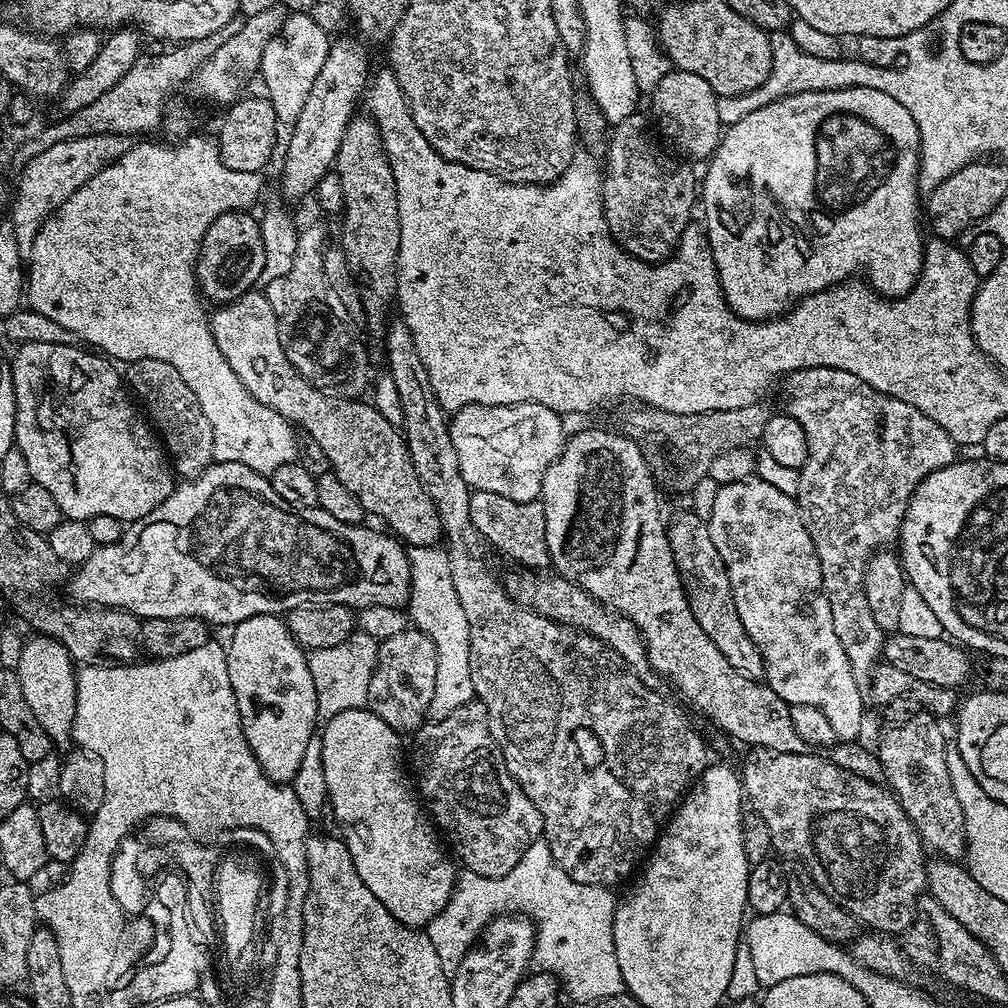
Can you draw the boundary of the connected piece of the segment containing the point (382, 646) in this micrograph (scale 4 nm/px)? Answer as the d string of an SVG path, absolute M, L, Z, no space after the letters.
M407 626L394 637L379 641L377 662L369 682L368 711L378 714L396 732L415 733L425 723L437 674L438 654L434 642L416 627Z

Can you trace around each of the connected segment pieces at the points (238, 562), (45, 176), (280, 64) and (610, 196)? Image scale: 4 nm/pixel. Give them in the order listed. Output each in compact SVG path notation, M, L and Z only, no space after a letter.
M213 462L208 465L205 472L177 483L172 489L170 498L166 498L162 506L150 510L150 514L142 518L131 521L125 527L122 538L118 538L118 542L97 546L90 554L90 558L86 558L86 562L71 573L70 585L72 584L73 596L71 599L80 606L123 608L124 611L132 612L136 617L144 620L189 616L205 620L210 626L216 626L216 624L235 626L241 624L246 618L287 614L292 608L301 608L304 604L345 604L347 608L353 610L370 606L399 608L407 601L410 587L408 553L395 535L387 531L375 532L372 528L364 527L363 523L338 522L338 518L326 514L326 510L321 508L292 508L286 502L282 502L278 494L274 494L274 486L267 475L250 470L250 466L242 466L238 462Z
M111 132L102 133L100 136L82 137L81 140L68 139L55 144L28 162L18 177L20 184L17 192L15 189L14 201L10 206L10 223L21 255L26 256L31 252L33 238L40 232L45 221L56 212L58 206L68 199L70 194L74 194L79 186L84 185L94 174L116 159L117 149L121 147L120 142L121 137Z
M292 14L278 30L276 36L270 38L262 50L259 79L264 79L263 91L266 99L274 106L277 117L295 118L306 106L306 97L310 95L310 86L318 79L322 65L326 63L330 36L308 16Z
M643 114L626 118L611 129L606 140L608 161L602 164L602 199L604 217L610 234L624 251L634 258L645 260L647 264L658 264L668 259L676 251L682 234L693 223L692 207L698 204L698 176L692 173L693 165L679 155L663 148L656 141L657 133L648 125Z

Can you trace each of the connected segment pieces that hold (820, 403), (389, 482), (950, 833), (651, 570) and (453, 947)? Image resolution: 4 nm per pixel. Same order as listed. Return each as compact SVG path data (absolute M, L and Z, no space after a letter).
M803 368L797 372L787 373L783 377L782 383L784 383L784 396L788 399L786 412L797 419L798 425L802 426L808 447L805 464L798 470L800 481L794 499L796 505L800 507L800 517L814 542L818 562L822 566L822 586L826 598L830 602L830 618L834 618L834 634L838 634L838 642L842 642L842 650L846 650L846 658L850 658L850 666L854 670L854 674L858 678L868 678L871 677L876 665L881 663L886 633L879 628L878 622L874 622L874 614L870 614L870 605L866 602L866 590L864 589L864 568L874 550L884 550L897 543L900 526L904 521L904 514L914 490L926 477L934 474L934 470L942 470L946 466L956 463L958 445L950 438L950 434L946 434L946 430L942 430L942 426L938 426L938 422L934 422L934 418L930 418L926 414L922 414L922 410L910 406L910 402L902 402L898 398L874 390L874 386L862 382L862 378L858 378L858 374L846 374L846 370L837 368Z
M260 290L248 292L228 304L221 304L215 311L216 313L211 313L210 323L220 358L228 363L234 374L238 374L238 382L246 386L249 394L258 402L262 402L262 406L282 414L282 418L286 418L289 424L318 442L325 457L329 459L332 473L336 475L338 482L342 482L342 486L346 486L346 490L350 490L350 494L354 494L354 498L358 498L365 513L372 515L373 512L378 519L385 520L389 524L387 527L405 545L435 545L442 536L438 510L430 494L426 494L418 474L414 474L414 462L410 462L408 443L404 441L401 429L388 422L372 402L363 404L365 401L360 398L333 396L331 392L318 390L301 378L298 370L294 370L294 366L286 358L286 350L282 350L277 305L275 308Z
M919 714L888 728L880 736L880 745L874 748L876 757L880 760L880 770L887 787L890 789L896 801L902 806L902 810L910 818L910 822L916 827L916 833L929 853L937 857L959 861L966 852L964 838L964 819L962 808L958 806L958 798L954 794L954 786L950 782L950 774L946 766L946 754L949 749L944 745L944 732L939 728L937 717L931 714Z
M584 428L581 432L576 432L567 437L564 449L560 452L560 456L546 470L546 474L542 478L542 490L540 491L540 503L546 510L546 546L548 547L548 558L551 567L555 569L561 576L567 576L576 581L580 588L599 600L605 608L611 609L613 612L624 617L639 632L639 637L644 643L644 651L648 653L648 666L653 673L657 672L664 680L669 680L676 687L676 692L689 704L692 708L697 708L710 723L721 728L728 736L733 736L736 740L741 740L744 746L754 748L765 748L766 750L774 750L775 752L785 752L786 754L802 754L809 751L810 745L802 742L802 738L798 738L798 734L794 734L794 724L790 722L790 706L782 698L778 698L778 694L774 694L774 690L769 688L767 683L751 680L750 678L742 678L742 674L738 674L738 670L734 670L730 666L730 662L726 662L726 658L722 658L718 646L714 646L714 642L710 642L710 638L706 638L706 630L702 630L702 626L698 626L698 618L694 618L692 608L688 604L688 593L686 591L685 581L676 570L674 562L674 554L670 550L670 542L668 541L668 530L666 527L666 516L660 513L660 496L656 493L656 480L652 477L652 472L648 469L648 460L645 449L641 445L636 444L627 436L619 431L607 432L604 428Z
M543 838L534 841L530 846L530 850L526 850L526 854L522 854L522 858L518 862L518 866L514 866L514 870L510 870L510 874L505 876L499 876L496 880L486 880L483 878L464 878L457 879L454 890L450 894L450 898L446 902L446 906L435 918L426 925L426 931L430 942L434 942L434 951L438 953L438 962L442 962L442 970L446 973L455 972L456 968L462 962L462 958L468 953L469 948L476 943L480 938L480 933L483 932L485 926L490 921L495 920L497 916L505 914L519 914L521 916L527 916L532 921L532 925L536 928L536 945L532 951L532 959L535 967L541 972L549 972L550 975L556 977L560 981L563 991L568 992L577 1000L580 1004L591 1005L597 1000L602 998L610 998L614 994L622 994L626 991L624 987L624 979L622 978L622 970L618 970L618 958L614 954L614 934L612 933L612 927L614 926L614 914L616 913L616 905L618 903L617 897L612 897L614 894L612 888L603 888L602 886L594 886L593 884L583 884L582 882L574 882L566 874L566 870L562 870L558 866L558 862L554 862L554 858L550 854L550 846Z

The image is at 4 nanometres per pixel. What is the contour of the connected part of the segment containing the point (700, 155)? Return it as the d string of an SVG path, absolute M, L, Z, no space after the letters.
M670 70L651 93L650 100L658 112L659 131L672 140L673 149L681 157L694 162L711 157L720 144L724 125L719 118L719 97L701 77L689 71Z

